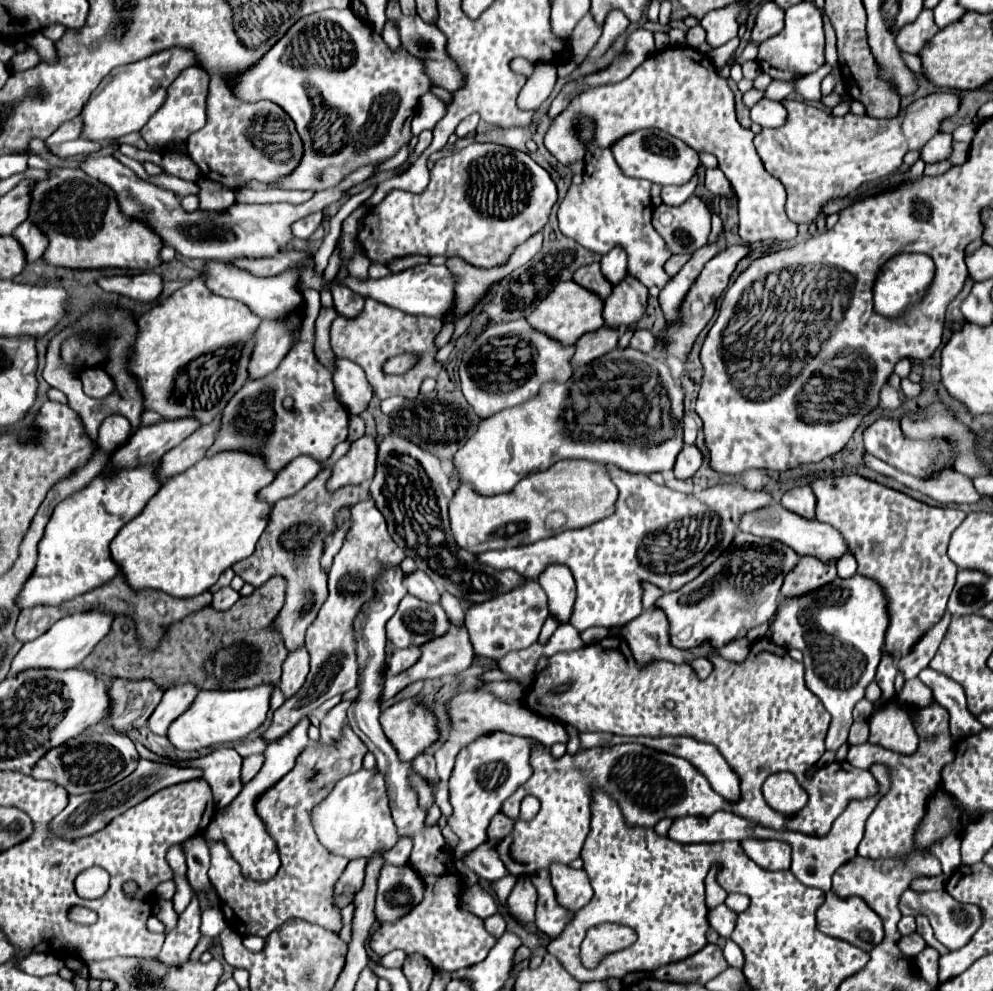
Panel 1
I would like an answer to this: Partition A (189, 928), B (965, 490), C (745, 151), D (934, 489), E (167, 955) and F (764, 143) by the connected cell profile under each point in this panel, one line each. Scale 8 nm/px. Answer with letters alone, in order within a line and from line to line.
A E
B D
C
F

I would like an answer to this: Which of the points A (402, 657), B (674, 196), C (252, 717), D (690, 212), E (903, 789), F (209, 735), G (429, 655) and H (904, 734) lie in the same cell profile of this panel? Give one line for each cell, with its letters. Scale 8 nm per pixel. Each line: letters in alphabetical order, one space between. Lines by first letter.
A
B
C F
D
E
G
H

